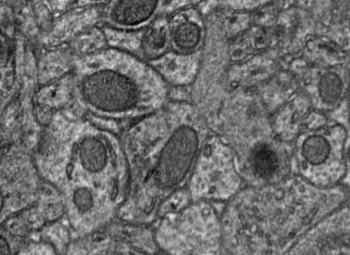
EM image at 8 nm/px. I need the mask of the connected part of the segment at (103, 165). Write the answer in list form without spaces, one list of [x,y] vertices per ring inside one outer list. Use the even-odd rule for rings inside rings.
[[[61,109],[54,110],[51,121],[44,127],[42,142],[33,154],[33,159],[41,179],[52,183],[60,191],[66,223],[73,232],[73,238],[104,230],[109,223],[117,219],[117,209],[125,201],[129,185],[128,162],[119,136],[99,129],[84,118],[70,120]]]

